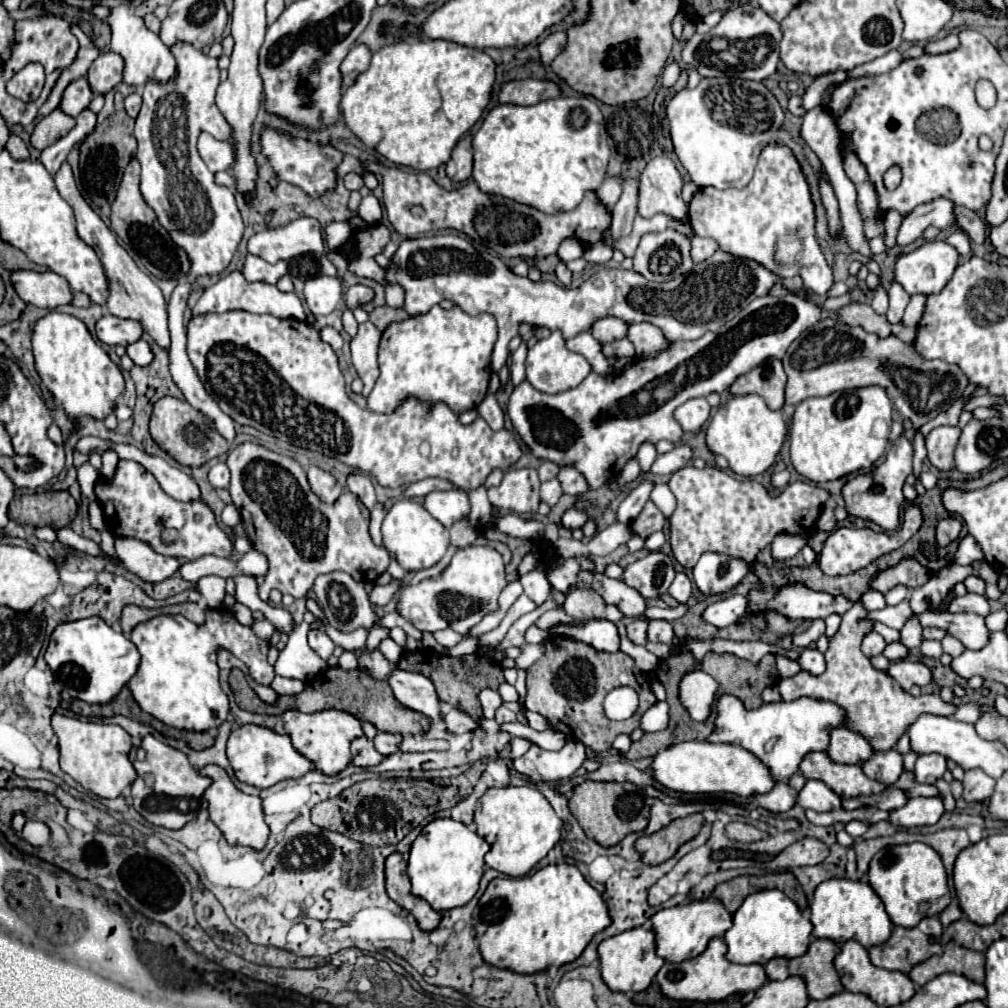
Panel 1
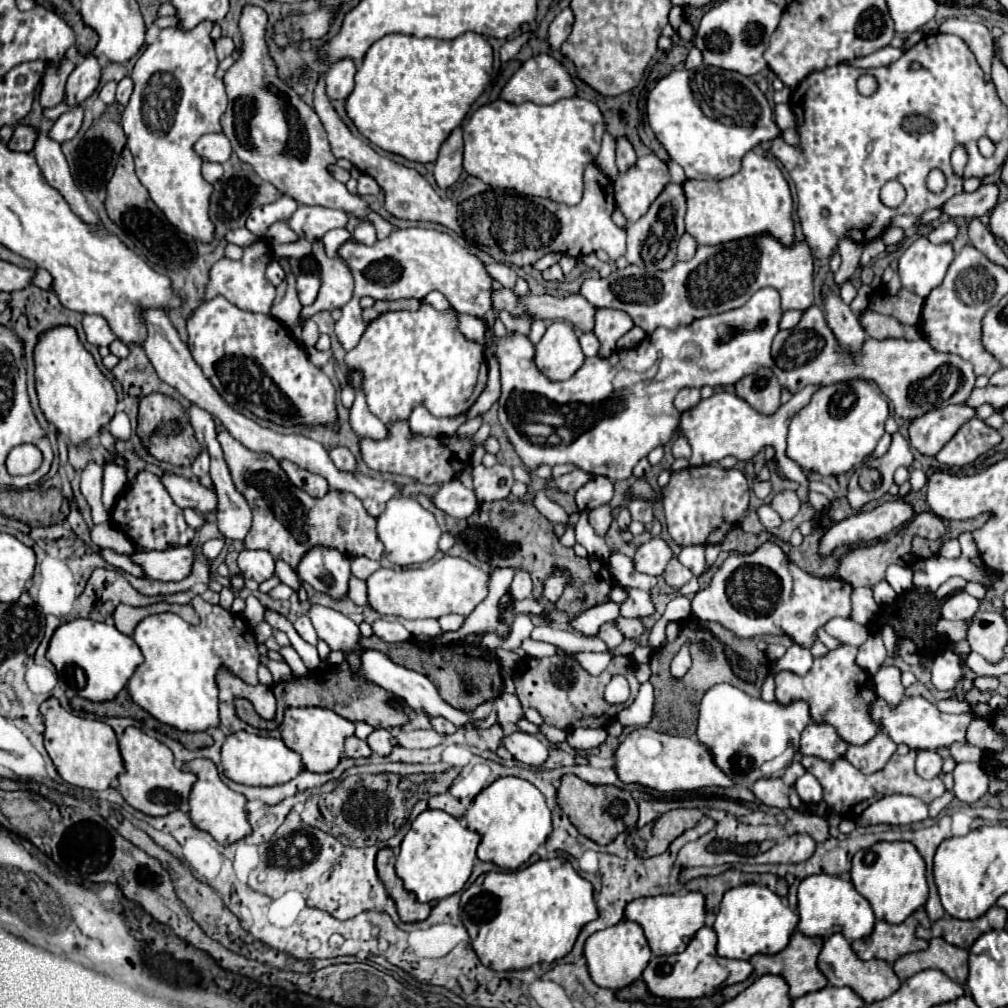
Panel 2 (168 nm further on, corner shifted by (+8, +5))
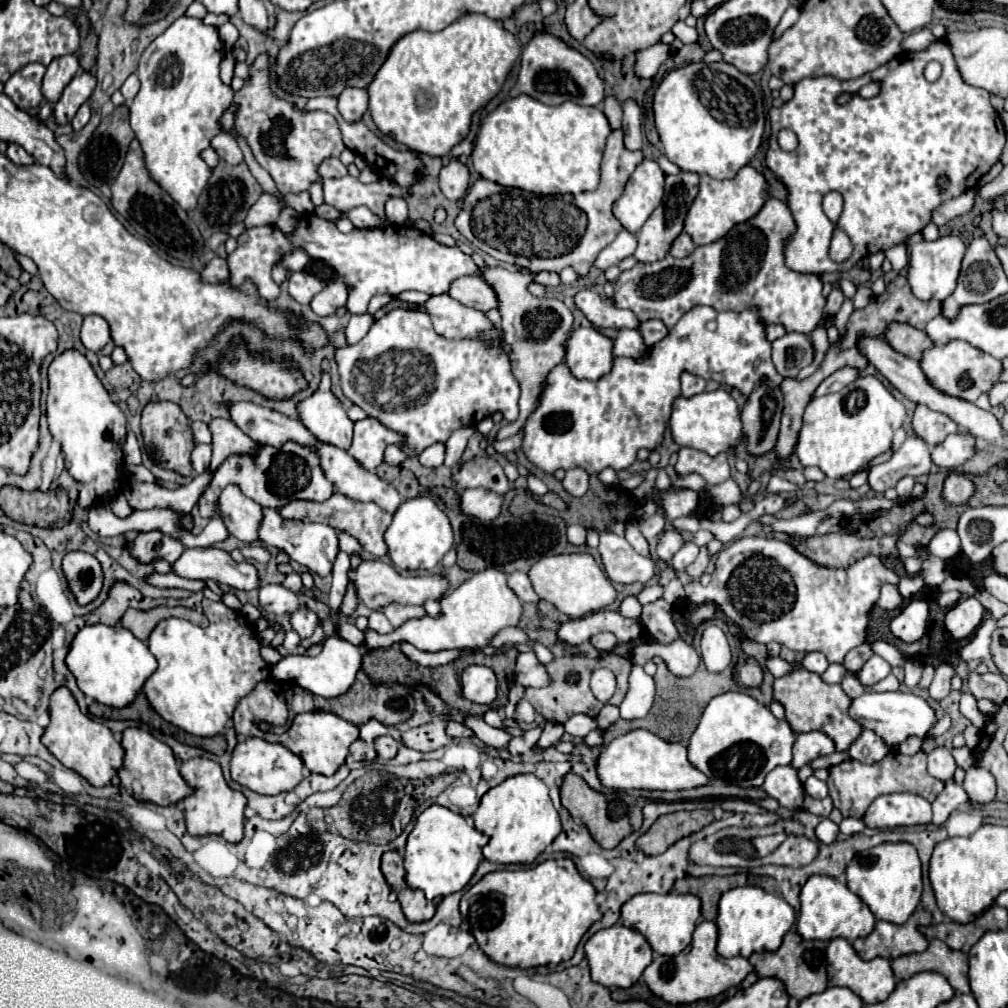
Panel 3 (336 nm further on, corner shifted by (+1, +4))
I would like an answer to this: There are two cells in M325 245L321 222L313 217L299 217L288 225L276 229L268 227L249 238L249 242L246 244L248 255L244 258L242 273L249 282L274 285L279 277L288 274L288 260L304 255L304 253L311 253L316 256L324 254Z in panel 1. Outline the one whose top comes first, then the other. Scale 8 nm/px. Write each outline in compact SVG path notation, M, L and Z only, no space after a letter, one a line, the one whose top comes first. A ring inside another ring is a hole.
M299 217L279 228L268 227L249 238L248 254L261 257L266 263L277 264L281 259L311 253L319 256L325 249L321 222L313 217Z
M248 254L244 258L242 273L249 282L263 282L274 285L279 277L288 274L288 260L281 259L277 264L266 263L261 257Z

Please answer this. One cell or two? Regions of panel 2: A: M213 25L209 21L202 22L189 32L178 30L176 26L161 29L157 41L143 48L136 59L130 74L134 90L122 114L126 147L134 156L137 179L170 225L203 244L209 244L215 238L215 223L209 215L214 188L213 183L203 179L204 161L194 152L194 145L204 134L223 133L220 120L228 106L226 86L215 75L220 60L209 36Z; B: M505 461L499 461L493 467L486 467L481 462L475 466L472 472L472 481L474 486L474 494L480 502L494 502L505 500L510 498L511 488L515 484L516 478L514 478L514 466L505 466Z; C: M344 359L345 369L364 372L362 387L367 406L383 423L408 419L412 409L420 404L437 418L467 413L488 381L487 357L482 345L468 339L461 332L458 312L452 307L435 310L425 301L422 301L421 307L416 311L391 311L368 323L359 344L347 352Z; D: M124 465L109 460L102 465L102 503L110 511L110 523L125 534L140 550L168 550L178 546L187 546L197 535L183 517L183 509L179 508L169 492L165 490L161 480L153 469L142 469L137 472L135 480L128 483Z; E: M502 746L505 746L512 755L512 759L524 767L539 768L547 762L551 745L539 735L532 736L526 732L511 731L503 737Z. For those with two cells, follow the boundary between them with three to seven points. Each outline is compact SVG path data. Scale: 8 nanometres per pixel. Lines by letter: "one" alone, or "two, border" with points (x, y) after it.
A: one
B: one
C: one
D: two, border (128, 483), (115, 498), (111, 511)
E: one

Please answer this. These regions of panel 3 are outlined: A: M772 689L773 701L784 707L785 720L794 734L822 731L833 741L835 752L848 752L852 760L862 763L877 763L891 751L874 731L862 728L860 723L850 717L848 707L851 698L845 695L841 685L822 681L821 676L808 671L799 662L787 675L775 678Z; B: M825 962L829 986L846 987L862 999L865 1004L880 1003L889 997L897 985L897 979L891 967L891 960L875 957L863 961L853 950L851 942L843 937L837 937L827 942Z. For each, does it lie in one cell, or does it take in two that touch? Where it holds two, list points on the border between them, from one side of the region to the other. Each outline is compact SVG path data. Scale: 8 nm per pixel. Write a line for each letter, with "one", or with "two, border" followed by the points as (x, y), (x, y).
A: two, border (862, 728), (849, 744), (847, 751)
B: one

